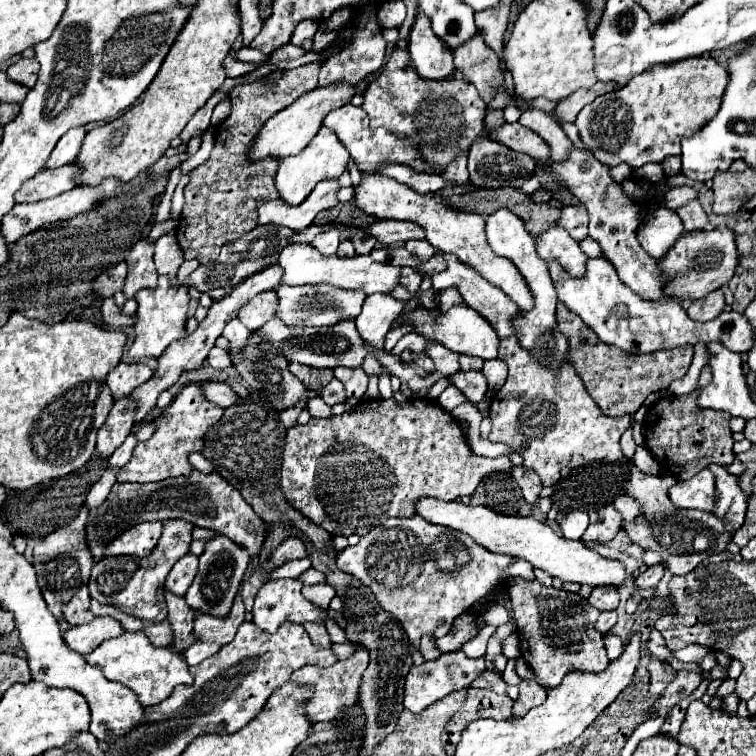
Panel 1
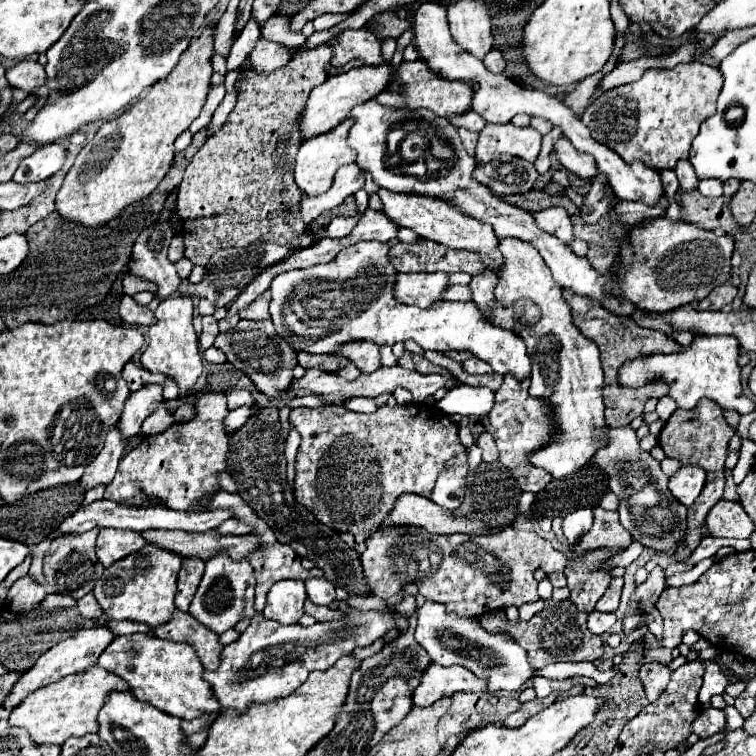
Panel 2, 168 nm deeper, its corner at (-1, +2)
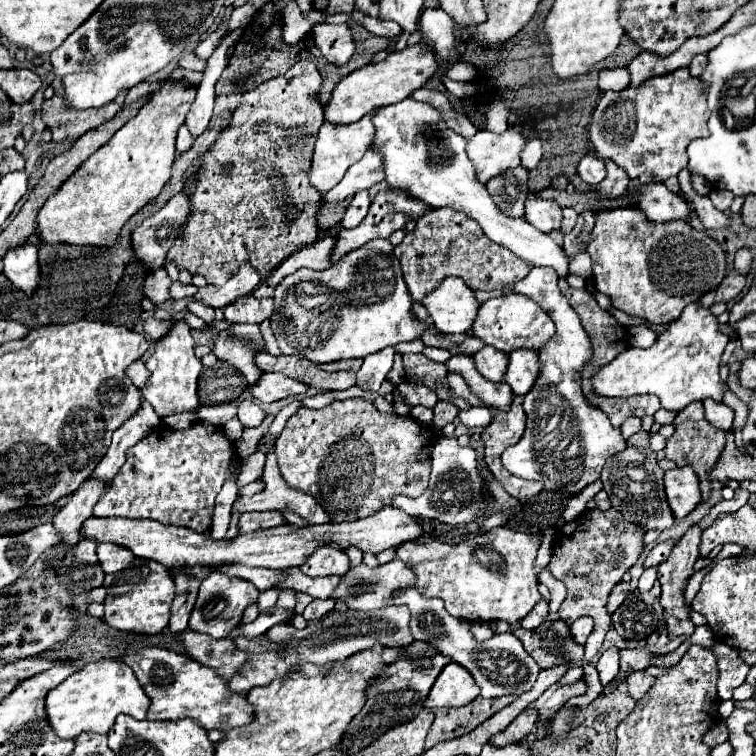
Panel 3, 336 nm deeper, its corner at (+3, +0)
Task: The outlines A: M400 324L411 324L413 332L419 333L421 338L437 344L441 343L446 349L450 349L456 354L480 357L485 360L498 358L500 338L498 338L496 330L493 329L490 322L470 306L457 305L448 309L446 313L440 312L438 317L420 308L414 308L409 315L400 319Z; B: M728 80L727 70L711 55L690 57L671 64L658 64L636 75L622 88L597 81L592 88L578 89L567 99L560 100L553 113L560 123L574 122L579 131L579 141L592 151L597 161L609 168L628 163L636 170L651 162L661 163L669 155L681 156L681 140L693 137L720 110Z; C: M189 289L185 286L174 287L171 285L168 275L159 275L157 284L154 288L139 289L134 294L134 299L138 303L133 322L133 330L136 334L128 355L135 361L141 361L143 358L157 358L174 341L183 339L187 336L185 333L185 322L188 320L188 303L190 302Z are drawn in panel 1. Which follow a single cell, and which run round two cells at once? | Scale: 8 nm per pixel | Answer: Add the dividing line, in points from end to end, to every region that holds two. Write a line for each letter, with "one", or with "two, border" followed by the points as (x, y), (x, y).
A: one
B: two, border (617, 87), (596, 96), (577, 113), (574, 121)
C: one

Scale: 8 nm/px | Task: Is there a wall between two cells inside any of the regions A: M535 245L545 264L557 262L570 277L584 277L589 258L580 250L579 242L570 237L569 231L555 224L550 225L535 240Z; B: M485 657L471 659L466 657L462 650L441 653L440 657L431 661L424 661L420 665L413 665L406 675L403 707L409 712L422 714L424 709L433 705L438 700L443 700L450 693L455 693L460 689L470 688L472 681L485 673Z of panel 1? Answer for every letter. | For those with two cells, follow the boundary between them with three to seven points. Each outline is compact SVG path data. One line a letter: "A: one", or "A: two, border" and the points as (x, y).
A: one
B: one

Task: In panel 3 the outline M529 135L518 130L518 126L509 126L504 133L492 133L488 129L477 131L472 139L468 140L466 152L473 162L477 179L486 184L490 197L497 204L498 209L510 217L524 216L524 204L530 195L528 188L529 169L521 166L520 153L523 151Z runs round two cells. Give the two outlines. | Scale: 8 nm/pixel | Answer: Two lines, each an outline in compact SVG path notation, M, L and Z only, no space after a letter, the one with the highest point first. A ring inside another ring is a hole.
M509 126L504 133L492 133L488 129L477 131L468 140L466 152L473 162L477 179L487 184L492 177L500 176L507 169L521 166L520 153L523 151L529 135L518 130L518 126Z
M519 166L507 169L487 182L487 190L498 209L510 217L524 216L524 204L530 195L529 169Z

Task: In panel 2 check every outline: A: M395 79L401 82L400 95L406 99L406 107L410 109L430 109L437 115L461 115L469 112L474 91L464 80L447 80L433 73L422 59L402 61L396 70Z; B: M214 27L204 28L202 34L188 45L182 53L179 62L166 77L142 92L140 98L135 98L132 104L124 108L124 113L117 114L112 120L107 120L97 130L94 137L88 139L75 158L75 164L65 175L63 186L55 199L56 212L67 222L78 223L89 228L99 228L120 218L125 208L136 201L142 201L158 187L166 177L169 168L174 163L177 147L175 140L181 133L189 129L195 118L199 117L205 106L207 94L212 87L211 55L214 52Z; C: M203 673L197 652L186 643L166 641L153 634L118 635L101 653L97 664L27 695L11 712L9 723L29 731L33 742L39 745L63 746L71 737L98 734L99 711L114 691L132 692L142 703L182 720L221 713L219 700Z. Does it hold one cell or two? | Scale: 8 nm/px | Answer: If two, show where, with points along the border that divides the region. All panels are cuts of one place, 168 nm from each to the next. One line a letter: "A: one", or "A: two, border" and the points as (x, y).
A: one
B: one
C: two, border (97, 664), (118, 674), (129, 685), (131, 691)

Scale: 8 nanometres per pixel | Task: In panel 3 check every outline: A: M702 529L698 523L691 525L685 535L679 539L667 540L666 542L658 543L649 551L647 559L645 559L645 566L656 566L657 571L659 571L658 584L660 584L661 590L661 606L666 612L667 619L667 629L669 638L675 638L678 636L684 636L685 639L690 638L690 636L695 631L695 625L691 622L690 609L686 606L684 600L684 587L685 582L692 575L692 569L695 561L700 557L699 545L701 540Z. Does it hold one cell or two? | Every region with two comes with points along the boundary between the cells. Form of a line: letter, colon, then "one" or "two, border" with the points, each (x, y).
A: two, border (676, 541), (668, 555), (656, 566)

